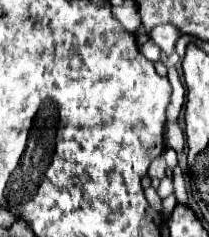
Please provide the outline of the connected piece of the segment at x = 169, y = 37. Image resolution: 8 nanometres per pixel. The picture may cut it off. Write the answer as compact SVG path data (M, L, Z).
M157 25L149 31L149 35L151 35L151 41L163 49L163 53L171 55L175 51L177 39L181 37L181 31L173 25Z

